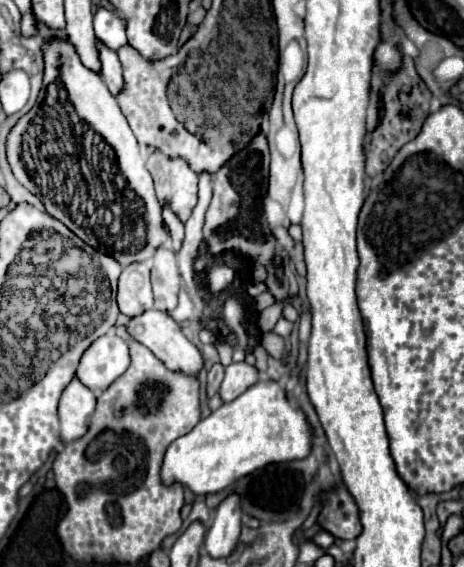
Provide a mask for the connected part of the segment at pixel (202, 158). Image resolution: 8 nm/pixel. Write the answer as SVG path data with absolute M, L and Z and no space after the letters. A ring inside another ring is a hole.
M122 46L118 50L118 56L120 56L122 68L124 68L124 80L126 80L124 90L118 96L118 104L132 128L134 136L138 138L138 142L148 148L158 148L168 158L184 158L184 162L188 162L188 166L196 174L202 174L202 172L214 174L216 170L220 170L220 166L224 166L224 162L228 162L228 158L232 158L234 150L228 146L224 146L222 150L212 150L200 138L190 134L174 118L172 108L166 100L168 82L178 74L178 68L180 68L180 66L176 66L176 54L164 58L164 60L158 60L158 62L146 62L132 46Z

